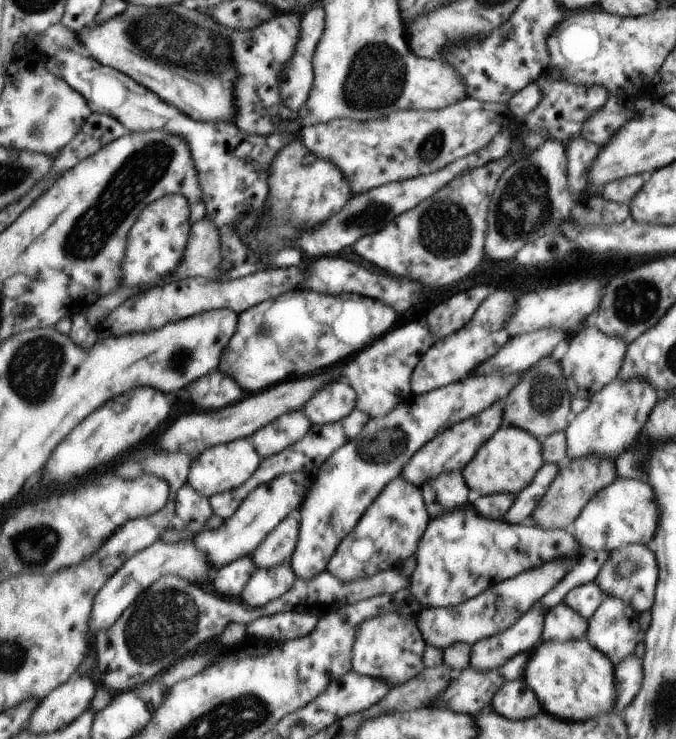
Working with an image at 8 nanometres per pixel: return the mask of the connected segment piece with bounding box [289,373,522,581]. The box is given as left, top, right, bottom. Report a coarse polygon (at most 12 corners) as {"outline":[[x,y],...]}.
{"outline":[[521,373],[471,375],[369,419],[318,468],[289,566],[326,570],[426,442]]}

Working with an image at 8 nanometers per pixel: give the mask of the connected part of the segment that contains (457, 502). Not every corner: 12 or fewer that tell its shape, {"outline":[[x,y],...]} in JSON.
{"outline":[[443,473],[419,489],[429,521],[471,502],[460,473]]}

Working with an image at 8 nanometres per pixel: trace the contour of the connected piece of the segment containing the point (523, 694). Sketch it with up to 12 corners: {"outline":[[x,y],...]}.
{"outline":[[522,680],[501,685],[491,710],[511,721],[541,712]]}

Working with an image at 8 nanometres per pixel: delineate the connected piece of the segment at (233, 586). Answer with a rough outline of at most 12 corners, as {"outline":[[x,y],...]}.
{"outline":[[250,556],[222,566],[213,592],[237,600],[255,566]]}

